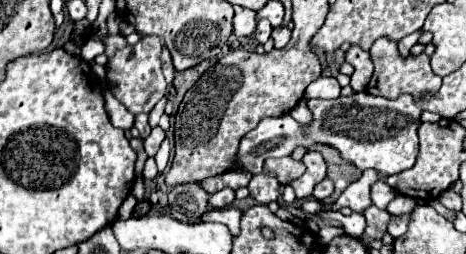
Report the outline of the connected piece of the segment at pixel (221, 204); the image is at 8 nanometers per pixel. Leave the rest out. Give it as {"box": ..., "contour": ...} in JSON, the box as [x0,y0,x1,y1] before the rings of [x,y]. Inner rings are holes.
{"box":[210,189,234,209],"contour":[[[222,189],[218,193],[212,193],[210,195],[210,207],[216,207],[216,209],[224,209],[224,207],[230,207],[234,203],[234,189]]]}

